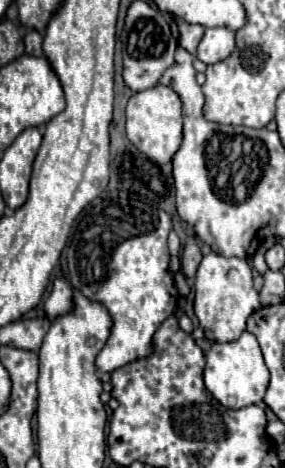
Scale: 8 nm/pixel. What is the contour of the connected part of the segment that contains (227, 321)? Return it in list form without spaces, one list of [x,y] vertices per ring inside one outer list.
[[[215,252],[203,256],[197,268],[197,276],[195,276],[193,308],[209,340],[231,342],[233,338],[239,338],[245,330],[245,322],[249,314],[261,308],[259,294],[253,288],[253,274],[251,274],[249,260],[247,258],[225,258]]]

